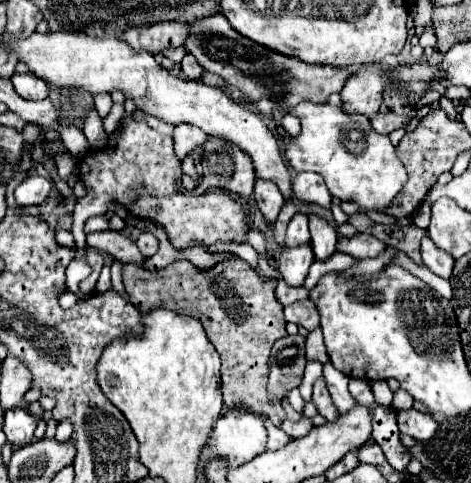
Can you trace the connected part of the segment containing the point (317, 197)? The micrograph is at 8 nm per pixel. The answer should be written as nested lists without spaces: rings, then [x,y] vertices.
[[[299,172],[293,178],[293,192],[295,198],[309,202],[309,204],[317,204],[323,208],[331,208],[331,200],[333,196],[329,194],[323,178],[315,172]]]

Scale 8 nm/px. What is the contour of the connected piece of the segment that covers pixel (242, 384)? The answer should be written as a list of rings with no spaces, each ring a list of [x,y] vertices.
[[[239,256],[219,262],[209,272],[199,272],[191,262],[177,260],[159,272],[149,272],[135,264],[123,264],[121,274],[131,302],[135,302],[143,314],[155,308],[167,308],[201,320],[207,338],[221,356],[221,390],[227,410],[239,406],[255,414],[265,414],[291,438],[299,438],[313,428],[311,419],[306,416],[298,422],[289,420],[281,408],[281,401],[271,401],[267,394],[271,346],[287,336],[283,306],[275,298],[275,280],[263,282]]]

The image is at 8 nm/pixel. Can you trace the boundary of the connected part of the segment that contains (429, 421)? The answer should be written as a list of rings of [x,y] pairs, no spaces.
[[[415,408],[397,410],[397,426],[399,426],[399,432],[413,436],[417,442],[431,440],[435,430],[439,428],[437,420],[431,414],[423,414]]]

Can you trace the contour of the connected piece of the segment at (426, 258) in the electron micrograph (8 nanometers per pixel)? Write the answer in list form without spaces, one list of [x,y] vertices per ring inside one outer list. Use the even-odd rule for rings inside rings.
[[[423,238],[421,242],[421,256],[423,256],[423,264],[437,276],[449,280],[451,276],[451,270],[453,270],[453,262],[455,258],[451,258],[451,254],[443,252],[441,248],[437,248],[431,238]]]

